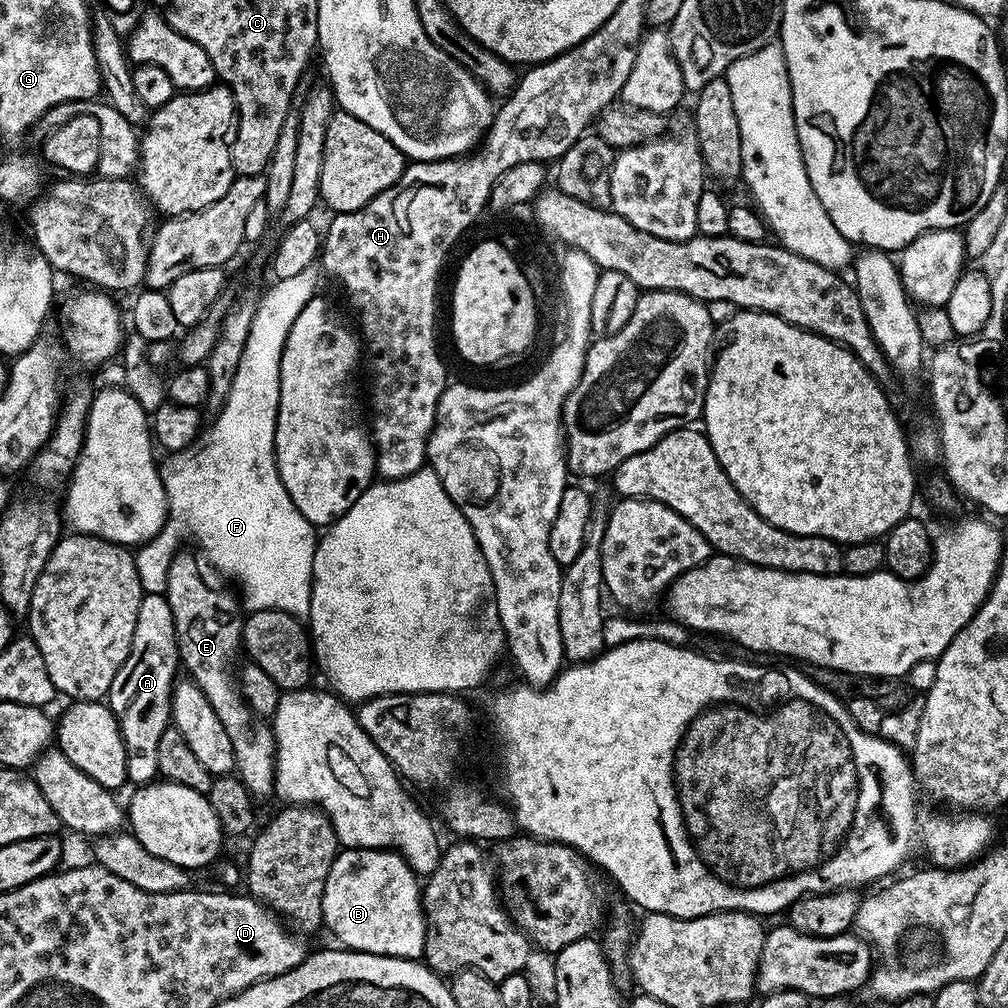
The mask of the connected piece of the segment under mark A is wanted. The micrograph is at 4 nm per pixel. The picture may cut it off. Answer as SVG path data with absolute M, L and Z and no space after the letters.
M150 592L140 599L134 638L126 654L126 662L114 674L106 703L116 715L126 750L126 774L136 786L151 784L157 779L158 741L172 719L172 690L177 683L179 654L176 652L174 617L164 594Z

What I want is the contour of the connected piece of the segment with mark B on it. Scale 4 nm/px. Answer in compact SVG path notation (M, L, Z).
M340 850L330 866L325 896L322 898L323 927L329 928L344 943L341 945L345 949L354 952L397 956L403 960L423 957L426 920L417 901L415 904L410 897L404 896L400 888L387 888L376 881L386 879L396 860L398 864L397 853L392 850L372 850L367 853L368 864L372 867L368 876L372 880L367 880L360 868L353 872L348 869L352 864L352 856L351 851Z

